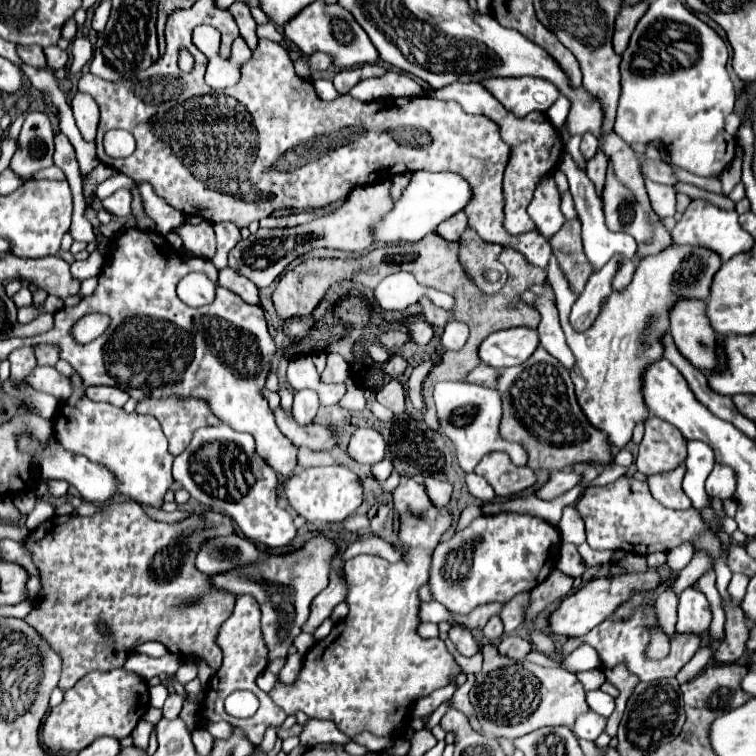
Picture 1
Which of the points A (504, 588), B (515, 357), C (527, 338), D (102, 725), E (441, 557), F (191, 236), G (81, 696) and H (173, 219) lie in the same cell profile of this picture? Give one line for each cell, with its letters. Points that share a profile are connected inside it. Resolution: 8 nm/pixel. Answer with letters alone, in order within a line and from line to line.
A E
B C
D G
F
H

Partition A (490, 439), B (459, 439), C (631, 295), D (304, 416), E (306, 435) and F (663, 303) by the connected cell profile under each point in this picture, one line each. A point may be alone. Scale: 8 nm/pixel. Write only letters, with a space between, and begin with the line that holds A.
A B
C F
D
E

